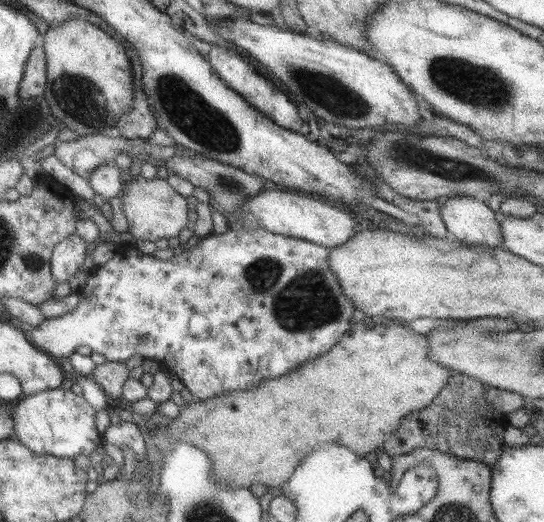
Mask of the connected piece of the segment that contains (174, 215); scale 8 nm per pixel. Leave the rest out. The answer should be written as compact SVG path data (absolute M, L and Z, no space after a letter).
M121 171L122 190L120 202L127 221L126 236L134 240L149 240L155 242L158 238L171 238L177 236L192 216L187 213L187 200L178 192L175 192L169 183L160 177L145 179L141 175L135 178L129 177L130 171Z

